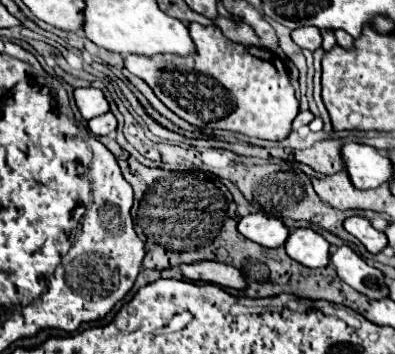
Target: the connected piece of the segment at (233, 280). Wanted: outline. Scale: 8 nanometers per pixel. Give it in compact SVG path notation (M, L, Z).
M202 261L202 263L196 263L196 265L182 265L180 271L182 271L184 277L188 277L192 281L204 281L204 283L220 285L224 289L246 291L246 281L234 265Z

